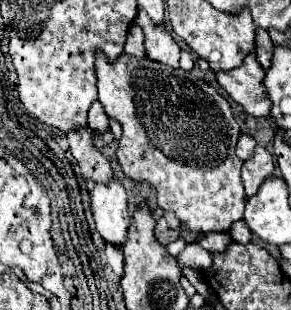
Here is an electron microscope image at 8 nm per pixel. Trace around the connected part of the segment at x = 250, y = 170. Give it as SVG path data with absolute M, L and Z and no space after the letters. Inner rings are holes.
M257 146L255 156L243 164L243 184L247 196L255 196L259 186L273 176L273 170L273 156L263 146Z

